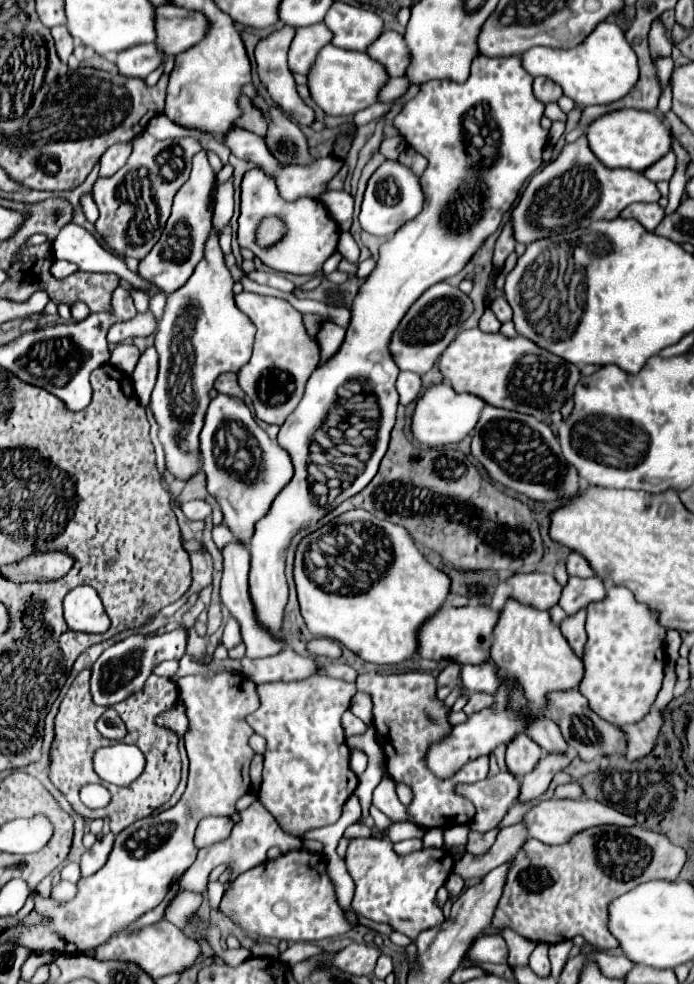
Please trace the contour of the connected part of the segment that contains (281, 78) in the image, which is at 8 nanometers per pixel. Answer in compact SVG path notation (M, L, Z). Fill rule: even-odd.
M283 26L283 28L271 32L267 38L259 40L259 44L257 44L257 48L255 48L257 74L259 74L261 82L267 86L269 96L271 96L271 100L273 100L277 106L281 106L285 112L289 112L299 124L311 126L311 124L315 122L315 114L313 114L313 110L299 98L299 94L297 94L297 90L295 90L295 80L293 80L293 76L291 76L291 72L289 72L289 66L287 66L287 50L289 50L289 46L291 46L291 40L293 40L293 36L295 36L295 30L297 30L297 28L293 28L293 26Z

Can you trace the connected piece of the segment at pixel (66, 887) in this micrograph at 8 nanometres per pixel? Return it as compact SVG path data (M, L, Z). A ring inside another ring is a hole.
M59 880L55 886L53 886L53 898L57 898L59 902L69 902L77 892L77 886L67 882L67 880Z

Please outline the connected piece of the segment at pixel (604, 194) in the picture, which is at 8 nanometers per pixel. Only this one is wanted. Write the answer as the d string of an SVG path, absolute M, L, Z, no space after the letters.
M585 136L573 144L565 144L561 154L543 170L533 174L521 200L511 212L515 242L529 244L555 232L587 228L597 220L613 220L633 202L657 202L661 198L657 186L641 172L631 174L627 168L609 170L591 152Z

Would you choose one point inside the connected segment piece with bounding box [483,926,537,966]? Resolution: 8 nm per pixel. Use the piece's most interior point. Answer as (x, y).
(519, 949)

